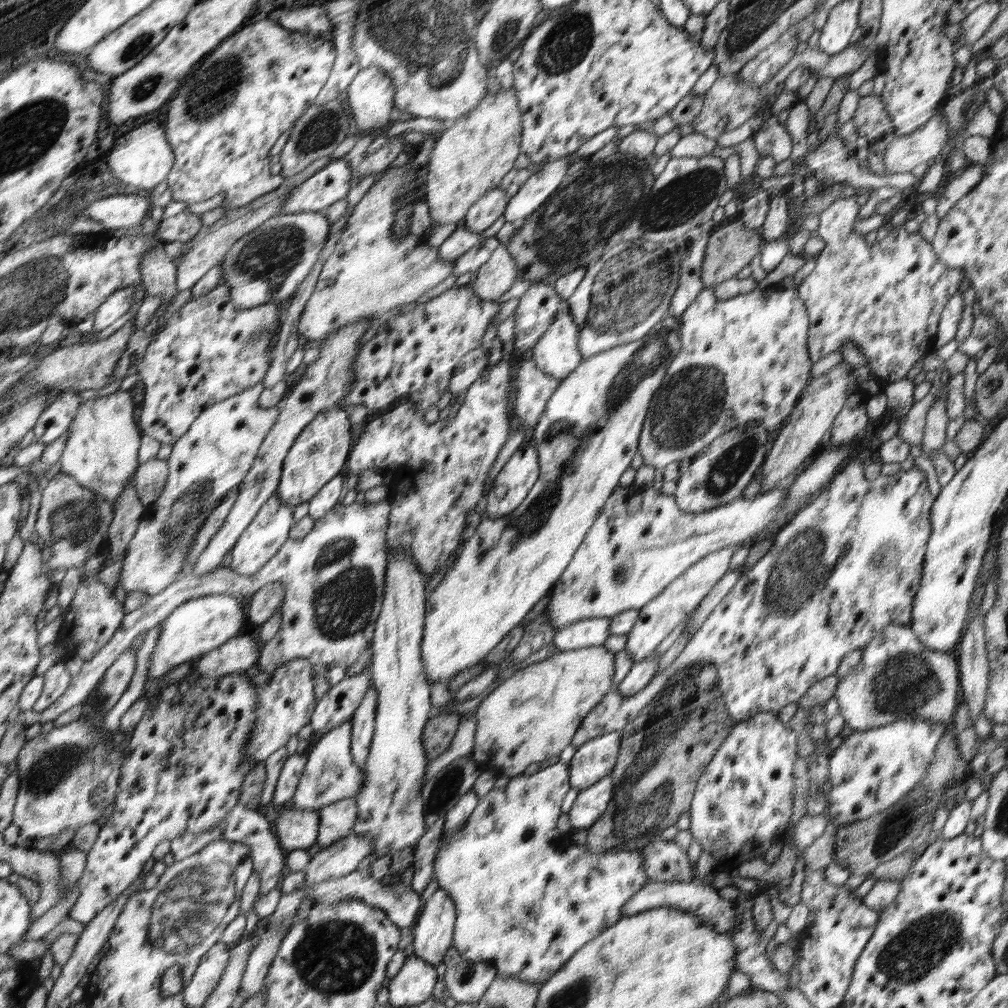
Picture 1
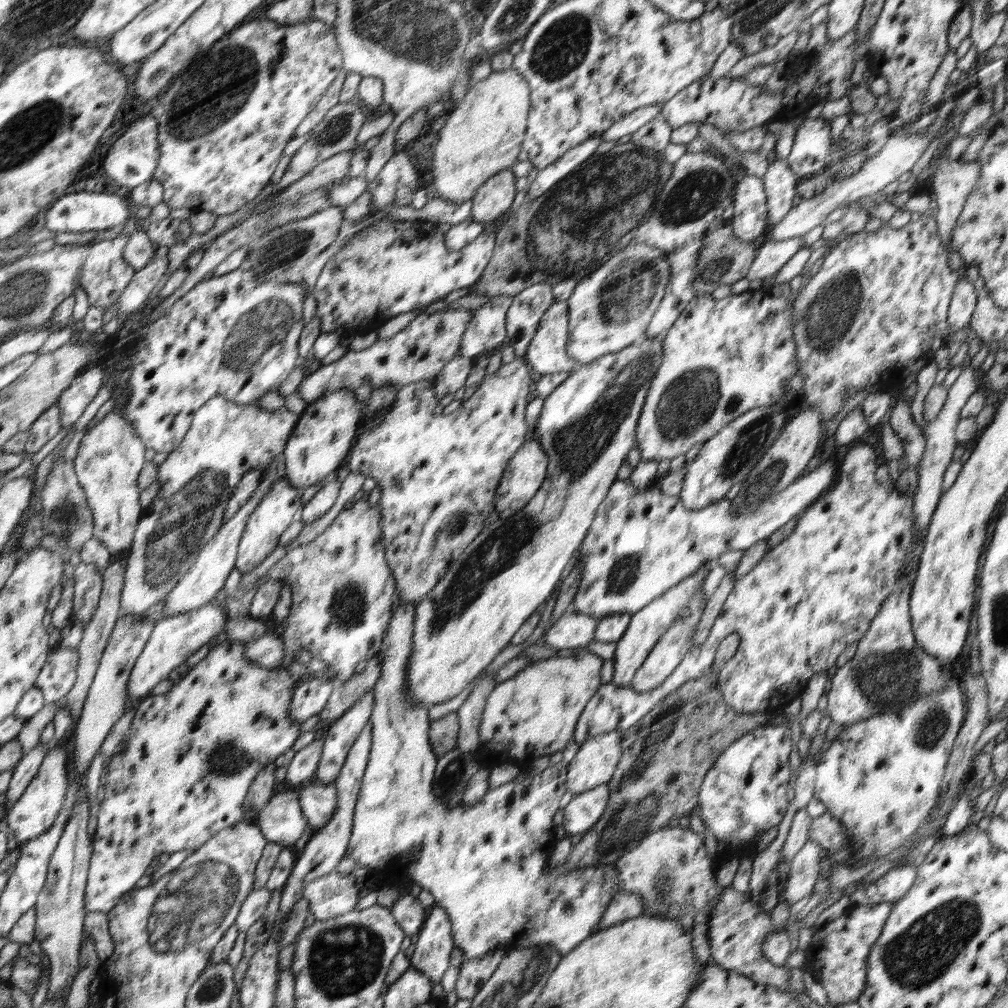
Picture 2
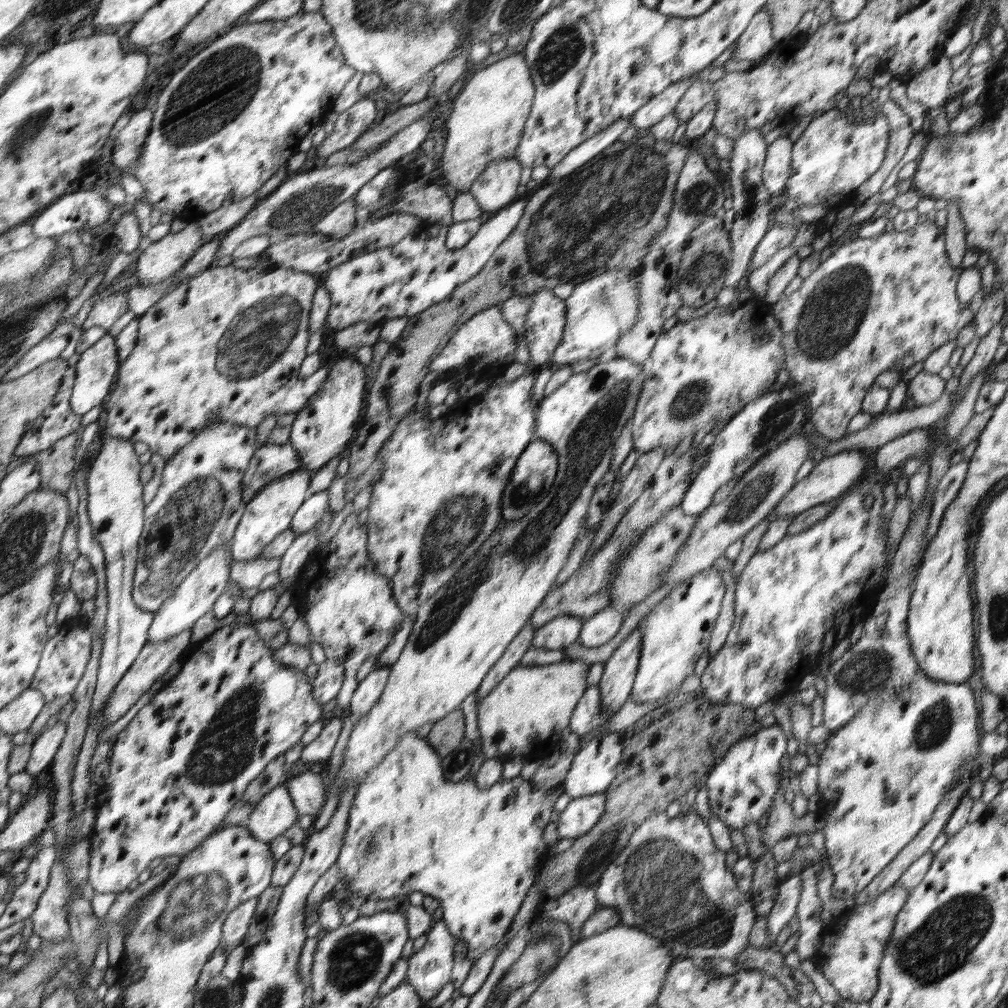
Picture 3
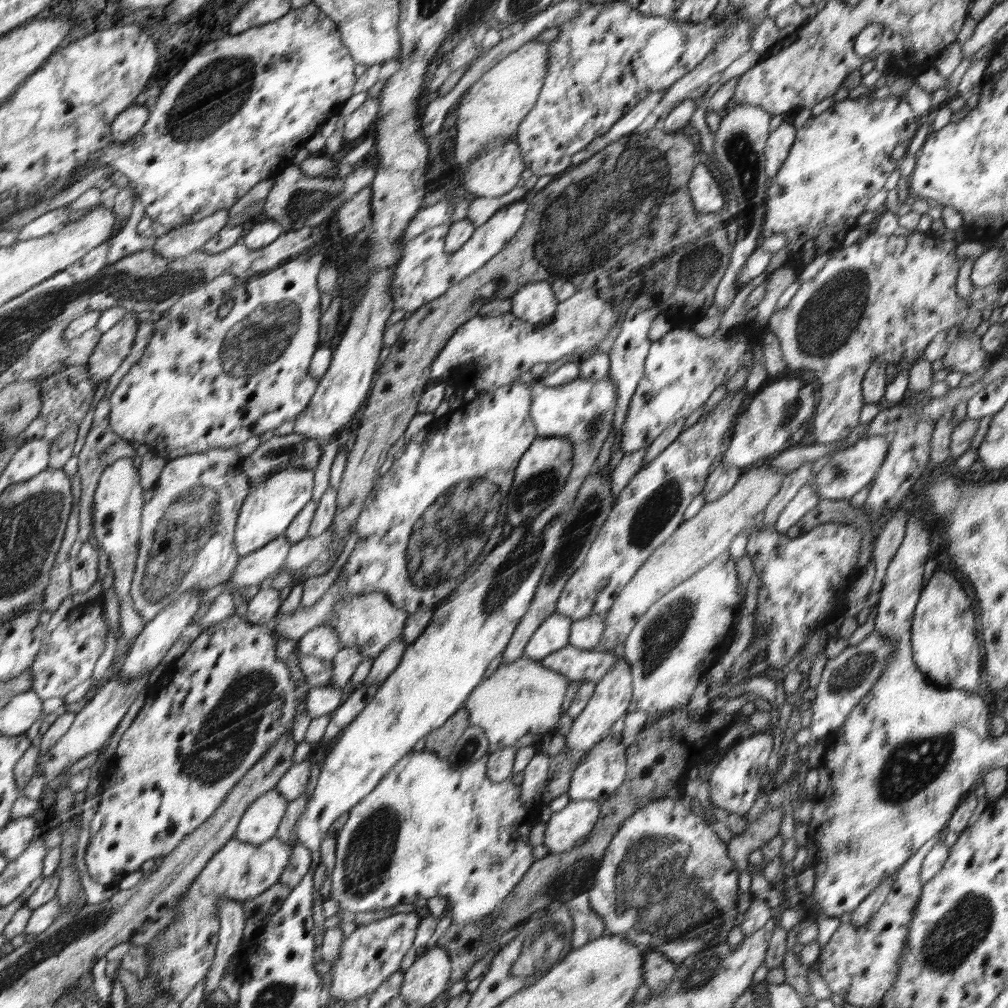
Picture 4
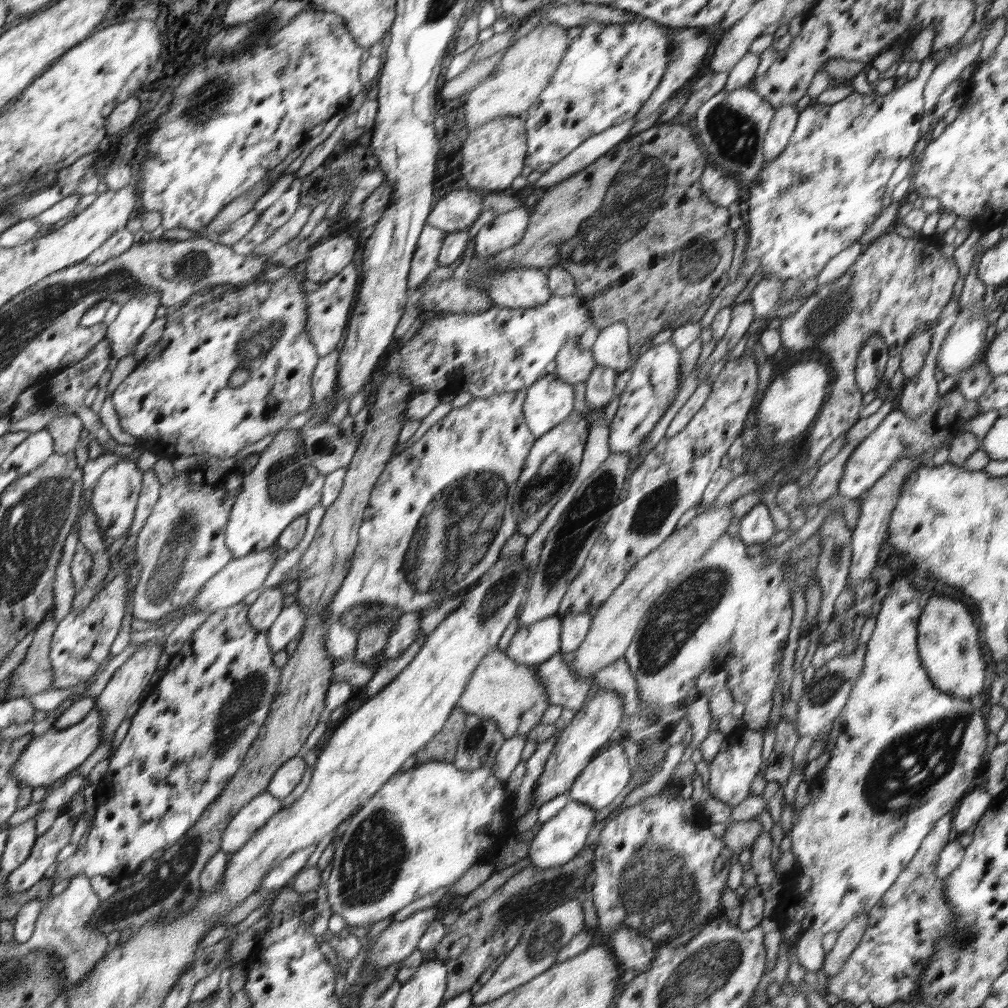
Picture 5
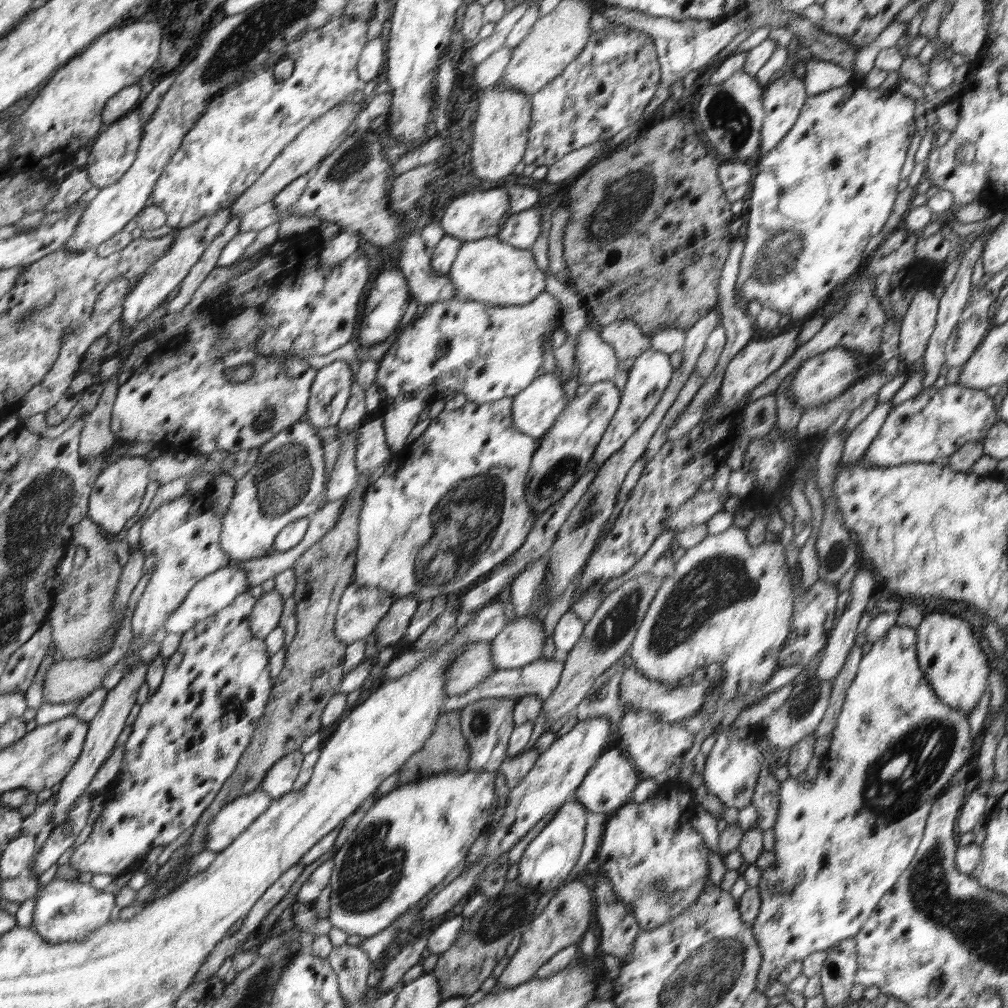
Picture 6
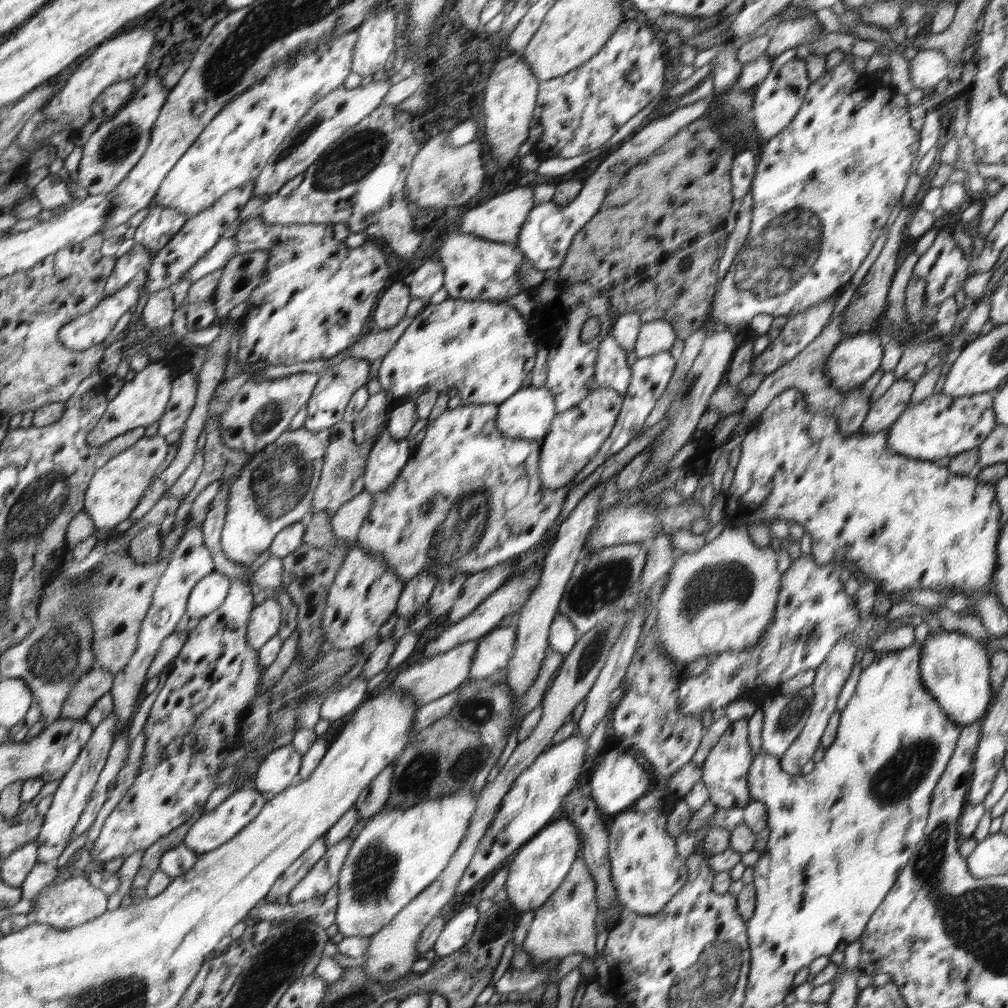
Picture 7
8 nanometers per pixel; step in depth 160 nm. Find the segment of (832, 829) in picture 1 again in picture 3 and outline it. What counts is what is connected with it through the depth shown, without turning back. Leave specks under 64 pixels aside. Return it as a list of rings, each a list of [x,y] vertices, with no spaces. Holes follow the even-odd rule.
[[[800,875],[792,876],[779,883],[779,893],[774,906],[771,908],[767,920],[769,946],[774,944],[780,931],[792,920],[802,892],[802,879]]]

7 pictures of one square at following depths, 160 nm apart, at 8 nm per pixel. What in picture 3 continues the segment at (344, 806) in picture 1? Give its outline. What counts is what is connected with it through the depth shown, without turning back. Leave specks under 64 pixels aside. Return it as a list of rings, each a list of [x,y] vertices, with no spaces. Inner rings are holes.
[[[304,772],[304,774],[292,776],[286,782],[285,787],[289,790],[293,803],[302,816],[320,814],[327,796],[326,784],[323,784],[323,780],[318,774]]]

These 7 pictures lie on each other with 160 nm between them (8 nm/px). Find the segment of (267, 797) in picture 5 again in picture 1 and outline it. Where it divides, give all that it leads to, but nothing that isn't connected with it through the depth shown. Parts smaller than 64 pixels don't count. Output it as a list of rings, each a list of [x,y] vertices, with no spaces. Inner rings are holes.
[[[284,806],[280,810],[276,834],[279,846],[286,852],[314,849],[320,835],[320,813]]]

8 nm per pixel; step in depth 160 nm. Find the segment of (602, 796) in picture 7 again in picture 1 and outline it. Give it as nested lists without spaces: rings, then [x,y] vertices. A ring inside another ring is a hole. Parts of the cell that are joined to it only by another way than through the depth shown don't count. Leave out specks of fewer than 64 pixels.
[[[613,731],[580,746],[569,763],[571,788],[581,791],[610,776],[617,766],[622,738],[620,731]]]

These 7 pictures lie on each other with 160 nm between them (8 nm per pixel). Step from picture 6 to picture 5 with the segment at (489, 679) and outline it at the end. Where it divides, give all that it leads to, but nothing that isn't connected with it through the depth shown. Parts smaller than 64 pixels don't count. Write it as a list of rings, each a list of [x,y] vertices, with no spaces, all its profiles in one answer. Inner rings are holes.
[[[561,651],[553,654],[544,663],[541,663],[537,668],[537,674],[546,694],[549,696],[549,703],[552,705],[563,706],[564,709],[570,709],[578,712],[582,709],[586,701],[587,694],[589,693],[592,681],[579,679],[567,664],[562,660]]]

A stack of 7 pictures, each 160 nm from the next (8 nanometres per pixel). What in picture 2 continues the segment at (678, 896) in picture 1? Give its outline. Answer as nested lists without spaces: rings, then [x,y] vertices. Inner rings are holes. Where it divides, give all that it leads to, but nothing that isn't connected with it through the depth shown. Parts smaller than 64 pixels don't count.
[[[620,891],[602,915],[599,930],[606,930],[645,912],[645,902],[633,892]]]

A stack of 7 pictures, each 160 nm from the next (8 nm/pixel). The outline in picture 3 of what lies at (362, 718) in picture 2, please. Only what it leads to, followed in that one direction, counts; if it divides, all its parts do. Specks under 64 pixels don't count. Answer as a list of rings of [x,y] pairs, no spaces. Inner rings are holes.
[[[390,664],[372,669],[370,673],[357,684],[357,690],[353,692],[353,703],[350,704],[350,714],[360,721],[364,715],[370,712],[371,707],[378,702],[386,686]]]

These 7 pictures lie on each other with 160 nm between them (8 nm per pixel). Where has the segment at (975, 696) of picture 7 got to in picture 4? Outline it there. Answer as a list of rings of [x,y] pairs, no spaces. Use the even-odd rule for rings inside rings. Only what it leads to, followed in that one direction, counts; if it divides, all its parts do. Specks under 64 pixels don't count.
[[[938,567],[923,586],[910,629],[913,661],[932,683],[955,689],[977,690],[983,658],[976,641],[974,618],[971,601],[956,577]]]

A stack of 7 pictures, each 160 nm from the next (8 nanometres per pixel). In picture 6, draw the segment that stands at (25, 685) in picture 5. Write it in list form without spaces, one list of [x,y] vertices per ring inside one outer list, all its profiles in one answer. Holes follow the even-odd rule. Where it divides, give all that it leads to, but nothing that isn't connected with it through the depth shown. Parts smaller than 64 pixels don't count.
[[[153,555],[145,558],[142,574],[140,575],[140,580],[134,587],[132,594],[130,595],[129,601],[127,602],[127,609],[125,610],[125,615],[123,616],[121,625],[117,630],[117,635],[115,636],[115,641],[111,646],[111,649],[100,658],[90,659],[90,658],[79,658],[74,660],[68,659],[58,659],[54,661],[46,674],[44,674],[43,682],[43,698],[45,703],[50,704],[60,704],[68,702],[82,702],[85,696],[88,696],[92,691],[96,691],[97,688],[102,687],[102,679],[106,672],[113,668],[114,665],[127,654],[127,650],[131,642],[133,641],[133,630],[131,627],[131,618],[134,609],[136,608],[138,600],[142,596],[144,589],[146,588],[147,582],[149,581],[150,575],[153,573],[155,567],[155,559]]]

